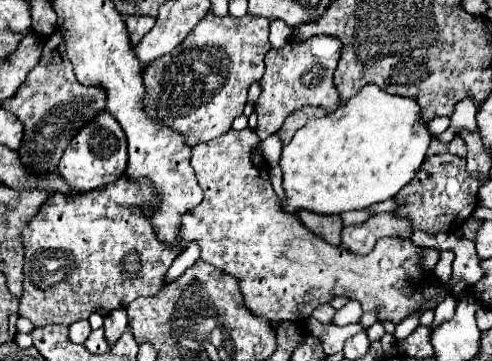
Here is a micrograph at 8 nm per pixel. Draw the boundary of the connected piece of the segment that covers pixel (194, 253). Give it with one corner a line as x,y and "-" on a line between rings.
190,244
190,246
172,262
172,266
168,268
168,280
166,280
166,282
172,282
172,280
176,280
178,276
182,276
198,258
200,258
200,248
198,248
196,244

